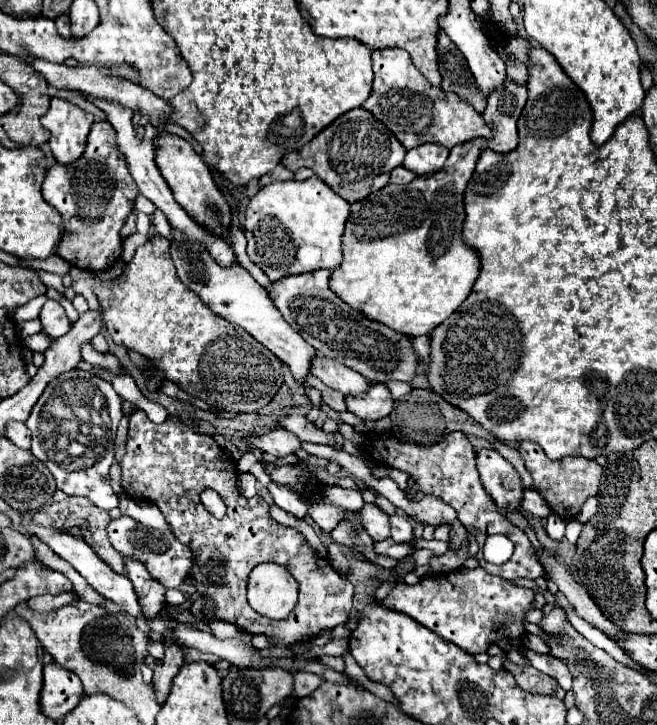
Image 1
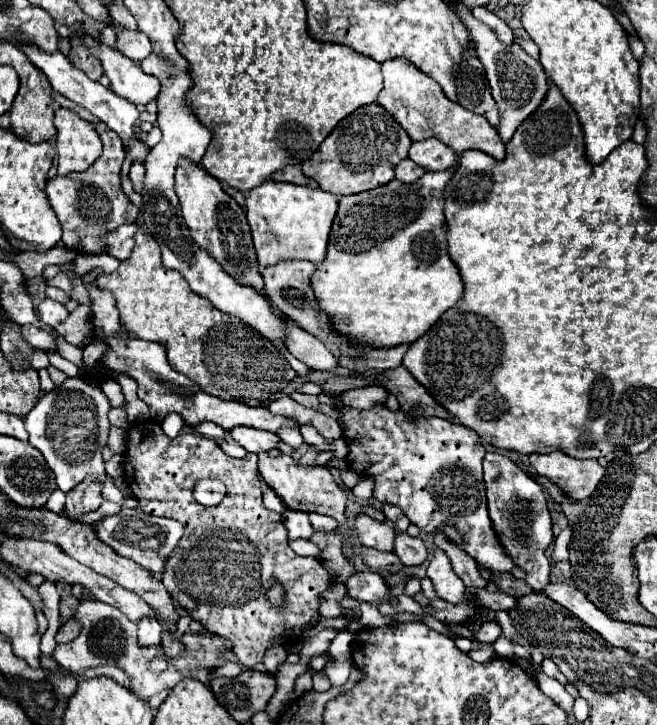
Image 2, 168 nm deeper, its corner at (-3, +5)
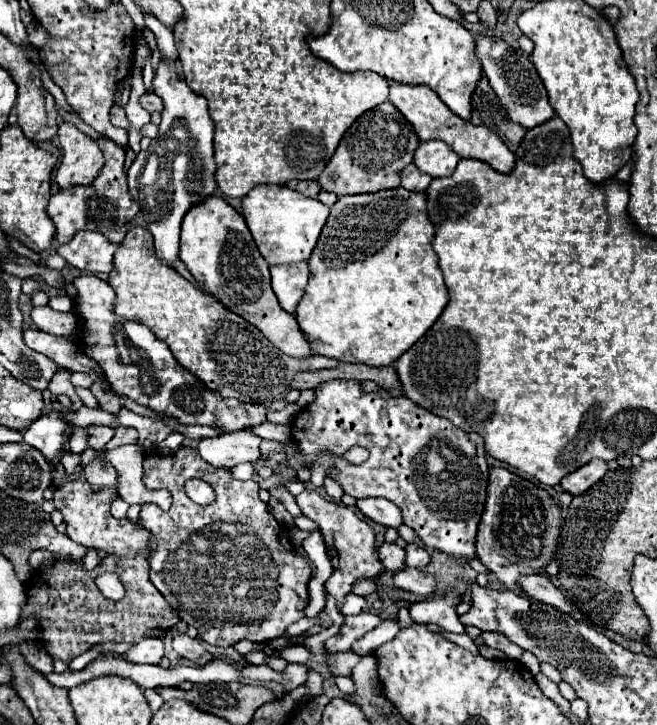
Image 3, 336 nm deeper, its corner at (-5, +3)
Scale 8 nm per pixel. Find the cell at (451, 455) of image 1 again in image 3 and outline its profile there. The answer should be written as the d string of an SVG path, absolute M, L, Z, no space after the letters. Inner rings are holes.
M333 380L315 388L317 398L307 408L301 410L299 416L291 422L293 438L297 442L297 458L287 458L287 462L297 468L299 464L313 464L319 450L329 450L337 454L335 470L329 474L335 478L345 494L355 498L387 498L397 504L403 512L403 522L417 532L425 546L445 552L453 558L473 560L475 542L477 542L477 524L485 508L487 496L487 476L489 464L483 448L483 438L475 432L465 432L451 424L445 418L431 414L429 410L417 406L405 396L389 396L389 392L363 392L361 384L355 380ZM351 446L363 446L369 450L369 458L363 464L351 464L343 460L343 454L351 450Z

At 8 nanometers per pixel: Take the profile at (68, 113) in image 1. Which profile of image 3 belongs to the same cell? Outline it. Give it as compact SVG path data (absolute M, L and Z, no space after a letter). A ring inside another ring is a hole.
M63 122L59 126L59 144L63 148L61 166L55 176L59 188L91 184L103 168L103 154L97 142L83 134L77 126Z

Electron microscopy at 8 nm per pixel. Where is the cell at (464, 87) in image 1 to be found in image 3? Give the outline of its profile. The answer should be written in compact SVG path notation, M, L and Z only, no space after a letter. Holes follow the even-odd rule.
M483 76L477 82L477 88L475 88L473 98L471 98L471 106L473 106L471 122L479 124L479 126L487 126L495 134L499 134L505 140L507 148L511 152L515 152L527 130L509 120L505 108L499 104L495 92L489 86L487 76Z

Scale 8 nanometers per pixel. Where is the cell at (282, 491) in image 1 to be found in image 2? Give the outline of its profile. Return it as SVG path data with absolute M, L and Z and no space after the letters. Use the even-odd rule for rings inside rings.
M283 512L283 524L287 528L287 534L289 534L289 540L311 540L311 536L315 534L309 518L307 518L307 512Z

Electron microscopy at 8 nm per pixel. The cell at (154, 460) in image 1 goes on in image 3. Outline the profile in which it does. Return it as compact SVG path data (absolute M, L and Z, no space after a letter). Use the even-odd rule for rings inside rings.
M181 446L173 456L163 456L163 454L157 454L157 452L149 452L145 454L145 460L143 460L143 484L147 490L159 490L159 488L167 488L171 492L171 498L173 498L173 504L171 508L165 512L161 510L157 504L143 504L141 506L141 516L139 516L139 524L143 528L147 528L151 534L153 534L153 540L155 542L155 552L153 556L149 556L149 564L151 564L151 582L153 586L163 594L163 598L169 602L169 606L177 612L177 616L187 622L189 626L195 626L199 630L199 638L203 638L205 642L217 646L217 648L229 648L229 646L235 646L239 640L251 640L251 642L265 642L265 640L271 640L273 636L283 636L287 632L287 626L293 624L293 618L303 618L303 610L308 603L309 590L307 590L307 584L309 584L309 578L313 576L311 572L311 564L307 558L301 558L297 556L295 552L295 546L293 542L289 542L289 530L285 530L283 524L279 524L275 520L275 516L269 514L269 508L267 504L259 498L259 484L255 480L249 480L249 482L241 482L237 478L233 478L231 470L217 470L215 466L209 466L209 462L205 462L195 448L189 448L189 446ZM189 478L201 478L205 482L209 482L215 492L217 492L217 500L211 504L211 506L199 506L195 504L187 494L185 494L185 482Z

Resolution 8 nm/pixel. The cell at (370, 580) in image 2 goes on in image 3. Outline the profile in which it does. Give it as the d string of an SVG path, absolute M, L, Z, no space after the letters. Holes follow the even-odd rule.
M347 594L341 612L343 612L345 616L357 616L357 614L367 612L367 598L357 596L357 594Z

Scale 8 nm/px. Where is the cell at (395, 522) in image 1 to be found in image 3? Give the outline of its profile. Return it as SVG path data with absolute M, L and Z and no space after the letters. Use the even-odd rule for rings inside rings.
M365 498L365 500L357 500L357 508L371 520L375 520L377 524L383 526L393 526L399 528L401 522L401 510L397 510L397 506L393 506L393 502L389 500L379 500L379 498Z

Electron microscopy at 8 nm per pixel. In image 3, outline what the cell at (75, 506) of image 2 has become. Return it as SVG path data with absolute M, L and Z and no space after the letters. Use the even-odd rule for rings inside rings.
M95 460L95 462L85 466L83 474L85 474L85 480L97 490L101 490L101 488L117 488L117 470L107 462Z

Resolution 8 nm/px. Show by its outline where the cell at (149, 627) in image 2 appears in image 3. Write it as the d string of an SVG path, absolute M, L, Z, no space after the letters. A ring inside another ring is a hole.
M144 638L139 644L133 644L123 658L135 664L159 664L165 653L164 643L161 638Z

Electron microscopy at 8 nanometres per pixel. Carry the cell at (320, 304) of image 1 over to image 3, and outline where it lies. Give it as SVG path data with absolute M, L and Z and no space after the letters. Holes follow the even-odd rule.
M305 262L271 266L271 286L285 312L295 314L295 308L303 298L307 278L309 278L309 266Z

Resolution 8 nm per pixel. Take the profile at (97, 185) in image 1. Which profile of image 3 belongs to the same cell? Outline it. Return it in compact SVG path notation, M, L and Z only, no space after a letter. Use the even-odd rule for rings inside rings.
M97 138L97 144L101 146L101 152L105 154L105 166L101 168L101 174L93 180L89 186L71 186L65 190L55 192L49 198L47 214L55 222L57 228L57 242L67 244L79 230L95 230L105 234L111 242L121 242L127 234L127 224L137 216L139 206L131 198L127 190L127 178L123 174L123 162L125 162L125 148L117 146L115 142L109 142L109 138Z

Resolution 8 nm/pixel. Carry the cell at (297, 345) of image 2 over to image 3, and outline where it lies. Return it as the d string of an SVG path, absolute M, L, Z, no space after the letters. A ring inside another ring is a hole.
M205 198L205 202L191 206L189 214L185 214L181 226L181 262L223 306L259 328L281 352L301 360L313 356L309 340L301 334L295 316L285 314L285 310L277 306L277 298L271 290L269 264L259 254L243 214L231 208L223 198Z

